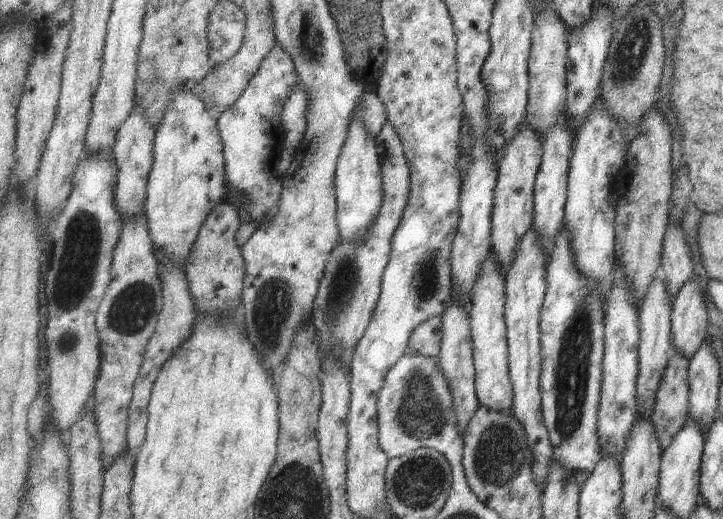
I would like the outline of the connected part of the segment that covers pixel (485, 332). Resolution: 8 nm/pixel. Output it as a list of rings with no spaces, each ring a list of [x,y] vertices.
[[[490,256],[481,267],[470,298],[470,320],[475,348],[476,393],[480,406],[502,413],[514,407],[514,386],[510,377],[510,350],[506,324],[506,278],[498,262]]]

